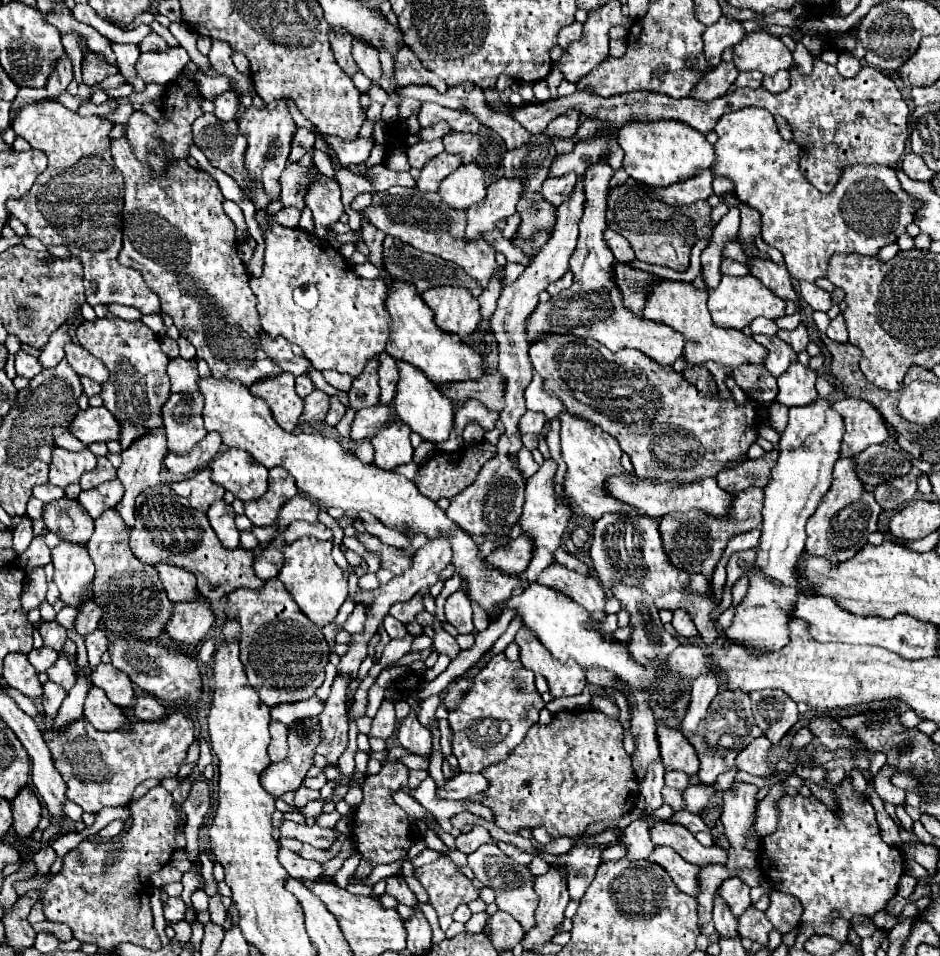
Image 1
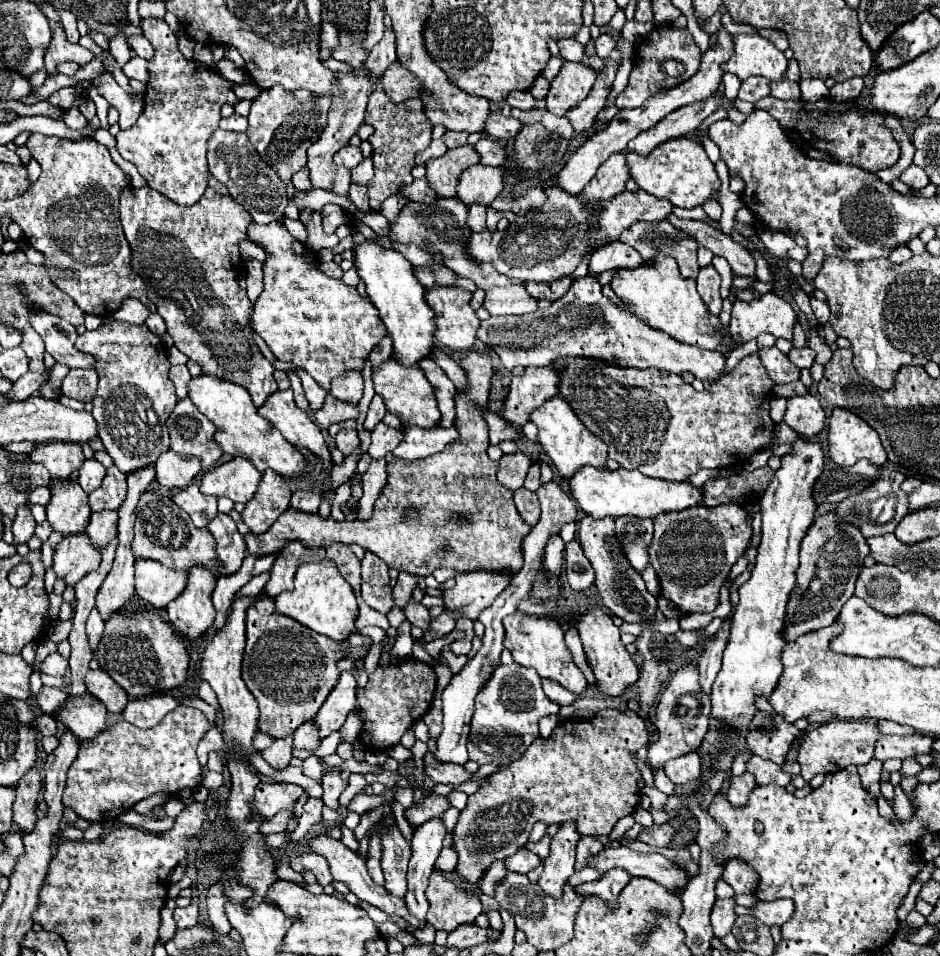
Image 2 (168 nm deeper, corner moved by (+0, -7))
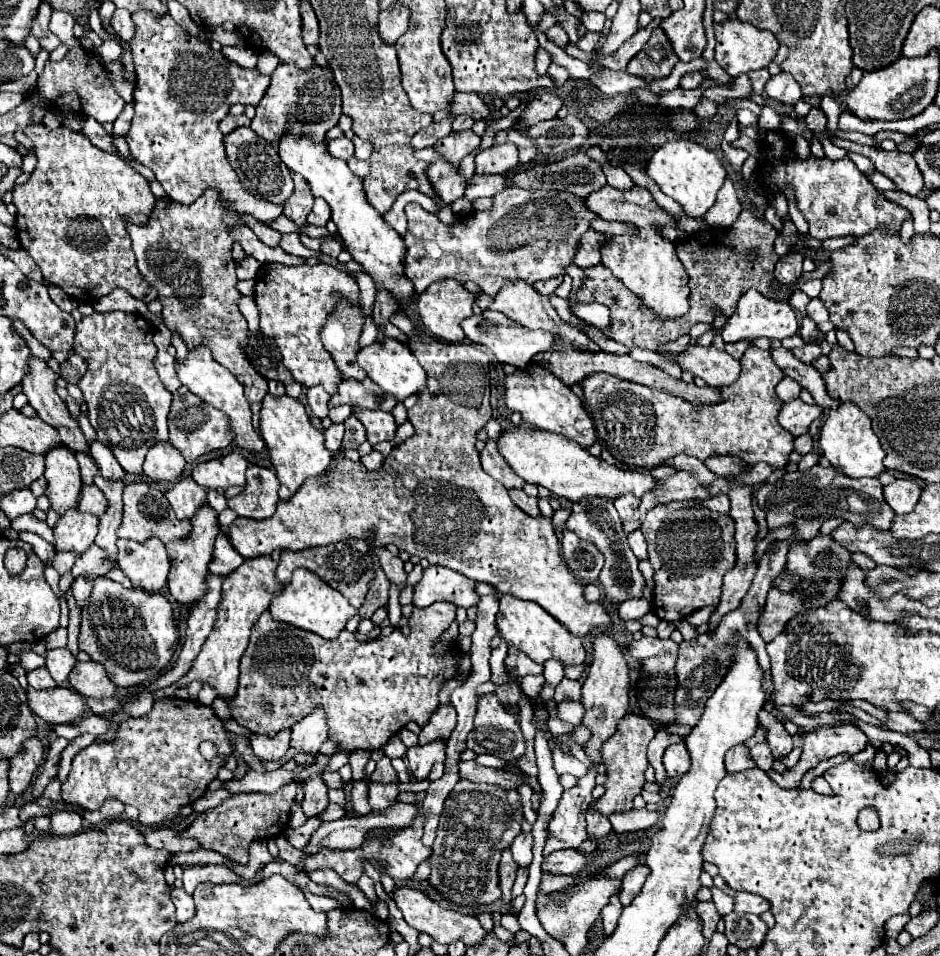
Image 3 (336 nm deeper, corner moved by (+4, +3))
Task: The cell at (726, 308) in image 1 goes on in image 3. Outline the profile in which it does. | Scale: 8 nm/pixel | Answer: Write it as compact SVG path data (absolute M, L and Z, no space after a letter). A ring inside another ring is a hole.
M756 289L746 291L738 305L734 315L726 321L724 329L722 329L722 337L726 343L734 343L740 339L758 339L758 337L768 337L768 339L786 339L798 333L798 321L796 321L796 313L792 311L788 301L776 301L770 299L762 293L758 293Z

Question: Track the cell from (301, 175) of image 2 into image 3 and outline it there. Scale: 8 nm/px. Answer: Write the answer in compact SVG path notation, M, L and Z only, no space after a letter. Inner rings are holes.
M294 173L292 179L294 179L294 193L284 203L284 215L288 219L292 219L300 229L304 229L308 225L306 217L312 211L314 197L312 197L312 191L310 191L310 185L306 183L306 179L302 179L302 175Z

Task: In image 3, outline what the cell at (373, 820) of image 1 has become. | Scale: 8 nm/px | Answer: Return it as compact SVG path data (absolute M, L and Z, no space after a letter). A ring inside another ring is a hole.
M365 872L359 879L357 885L367 898L370 898L372 900L377 899L377 895L374 889L374 881Z

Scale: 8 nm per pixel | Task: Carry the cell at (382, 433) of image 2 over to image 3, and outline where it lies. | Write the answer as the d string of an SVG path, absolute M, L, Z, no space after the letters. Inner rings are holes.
M354 409L354 413L358 413L358 419L366 427L366 437L368 437L370 445L394 439L394 435L396 435L396 421L394 421L394 417L390 413L380 411L380 409L376 409L376 411Z

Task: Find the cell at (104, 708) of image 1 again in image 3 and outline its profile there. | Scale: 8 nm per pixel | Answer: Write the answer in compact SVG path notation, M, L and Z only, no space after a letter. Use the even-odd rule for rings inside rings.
M28 687L28 705L32 713L42 717L48 723L66 723L72 725L86 715L86 697L68 687L54 687L36 691Z

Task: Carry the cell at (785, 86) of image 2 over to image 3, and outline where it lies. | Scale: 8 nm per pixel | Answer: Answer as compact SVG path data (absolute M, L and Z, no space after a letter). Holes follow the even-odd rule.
M790 73L772 75L770 81L766 83L766 93L774 101L780 101L780 103L786 103L786 105L796 105L802 97L800 87L798 87L798 83L794 81L794 77Z

